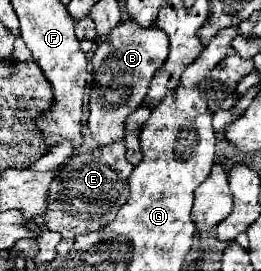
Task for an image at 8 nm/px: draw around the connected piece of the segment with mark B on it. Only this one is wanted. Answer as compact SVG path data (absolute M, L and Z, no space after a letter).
M133 20L119 22L103 44L93 52L93 80L89 96L89 132L99 146L123 140L123 120L141 106L153 74L163 66L169 54L169 40L157 26L143 28Z

